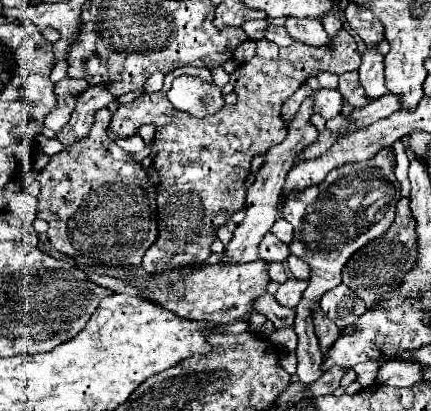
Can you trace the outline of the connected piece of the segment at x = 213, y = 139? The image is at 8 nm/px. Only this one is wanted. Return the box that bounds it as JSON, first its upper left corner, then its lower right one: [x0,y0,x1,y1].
[109,29,361,273]

